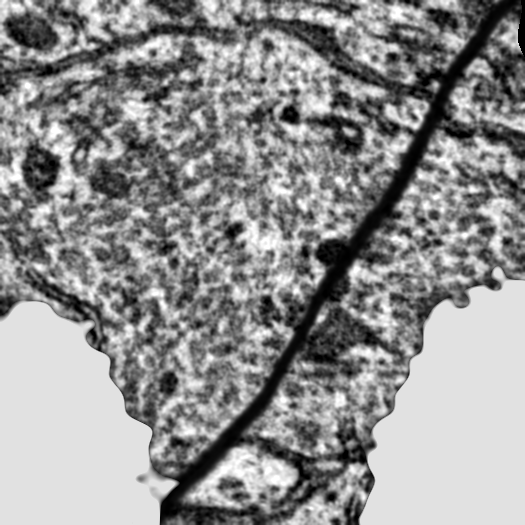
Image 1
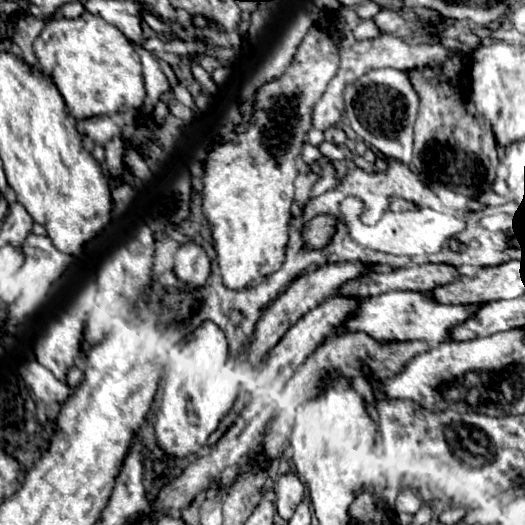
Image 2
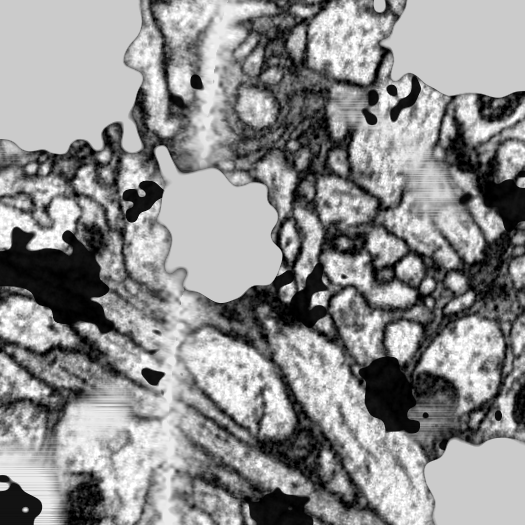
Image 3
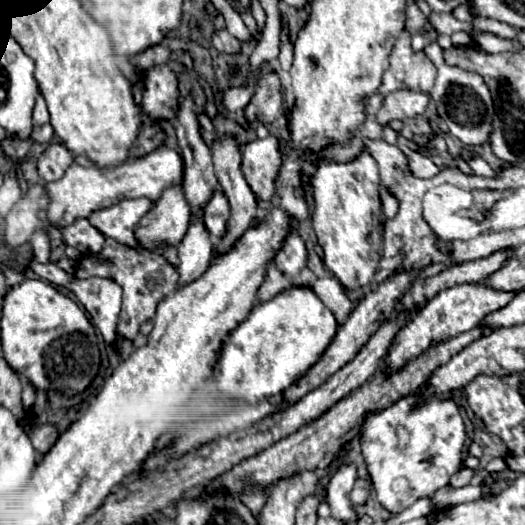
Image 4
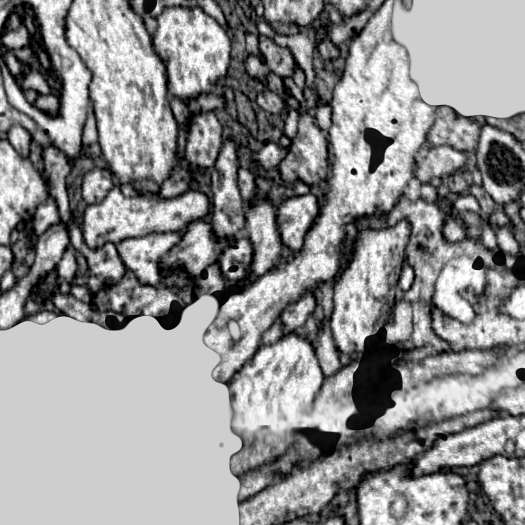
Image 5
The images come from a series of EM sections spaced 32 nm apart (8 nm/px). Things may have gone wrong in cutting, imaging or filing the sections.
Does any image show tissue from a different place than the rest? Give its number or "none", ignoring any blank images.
1

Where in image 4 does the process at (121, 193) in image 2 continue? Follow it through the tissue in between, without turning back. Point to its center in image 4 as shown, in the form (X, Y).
(153, 136)

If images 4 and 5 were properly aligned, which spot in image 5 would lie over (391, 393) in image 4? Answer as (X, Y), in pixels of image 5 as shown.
(392, 451)

